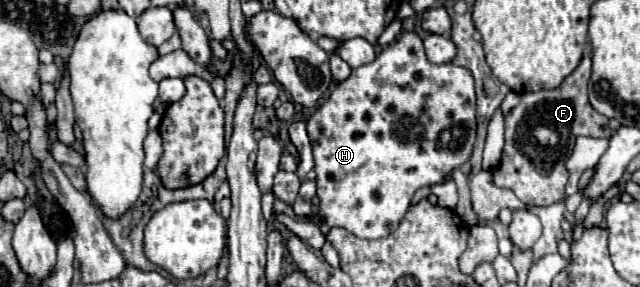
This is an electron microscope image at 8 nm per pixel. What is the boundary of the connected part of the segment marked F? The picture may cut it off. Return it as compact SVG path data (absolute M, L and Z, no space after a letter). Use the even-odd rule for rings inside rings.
M585 51L577 69L557 87L551 91L529 91L521 93L521 101L517 107L509 111L505 117L505 147L503 147L503 161L497 169L493 169L493 183L497 187L511 189L527 207L547 207L557 201L565 201L565 185L569 181L569 171L565 169L565 161L573 151L573 143L579 135L587 137L611 137L609 119L595 111L587 99L587 83L591 77L591 53Z

